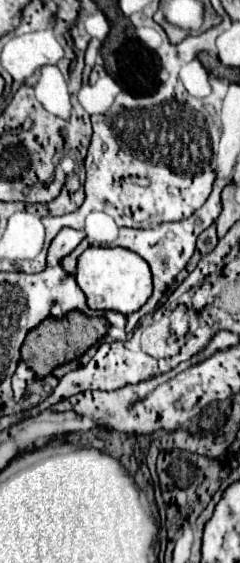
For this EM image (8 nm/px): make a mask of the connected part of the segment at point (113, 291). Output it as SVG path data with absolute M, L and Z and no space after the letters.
M90 247L78 259L76 273L78 287L88 299L88 307L94 311L118 311L130 315L138 311L152 295L152 275L148 263L134 251L124 247Z

